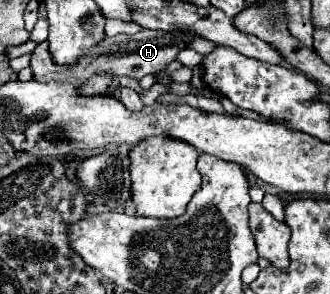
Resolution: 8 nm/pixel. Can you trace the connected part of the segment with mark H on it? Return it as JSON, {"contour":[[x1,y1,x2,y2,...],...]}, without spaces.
{"contour":[[143,28,141,32,129,36,129,34,117,34,113,38,101,40,93,50,85,52,79,56,79,60,73,66,61,66,57,64,51,54,47,42,41,42,33,52,31,52,31,70,35,74,35,80,39,82,51,82,51,80,87,80,93,74,111,74,115,78,129,76,135,80,141,80,147,74,159,74,165,70,173,60,177,60,177,54,185,50,197,36,191,34,191,30,183,32,159,32,159,30,149,30]]}

